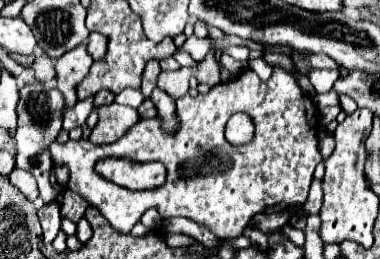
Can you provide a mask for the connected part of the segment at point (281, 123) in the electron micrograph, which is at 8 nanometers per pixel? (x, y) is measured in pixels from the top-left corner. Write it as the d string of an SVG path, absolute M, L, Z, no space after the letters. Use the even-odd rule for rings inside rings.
M274 67L274 73L268 81L260 81L260 77L252 69L244 69L236 79L214 85L206 95L196 95L196 97L184 95L176 101L176 117L178 117L176 133L164 131L162 119L144 117L114 143L94 145L84 139L68 141L64 145L52 143L50 147L52 161L54 165L60 163L68 165L70 169L68 189L82 195L90 205L100 209L100 213L108 219L108 223L120 233L130 233L132 227L142 217L142 213L150 207L156 207L162 217L188 217L208 227L216 237L238 237L242 235L242 229L248 225L252 215L286 211L306 201L314 167L322 161L318 151L318 139L316 139L318 111L314 101L304 97L296 79L282 67ZM236 111L250 113L252 121L256 123L256 137L240 147L230 145L224 137L224 125ZM102 157L118 157L118 159L128 159L138 163L160 161L168 171L166 183L162 187L146 189L146 191L132 191L116 183L110 183L98 173L94 173L94 165Z

